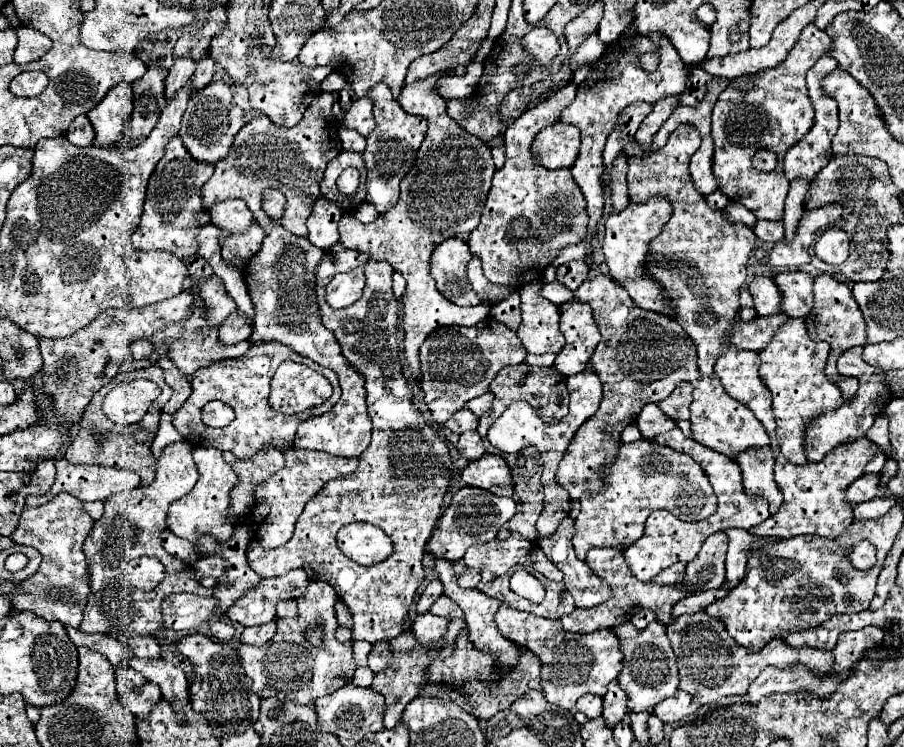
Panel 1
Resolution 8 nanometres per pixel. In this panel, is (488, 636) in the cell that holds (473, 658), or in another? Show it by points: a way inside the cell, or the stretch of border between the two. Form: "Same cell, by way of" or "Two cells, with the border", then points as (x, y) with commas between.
Two cells, with the border (467, 628), (470, 641), (473, 641), (474, 647), (497, 657), (497, 671)

